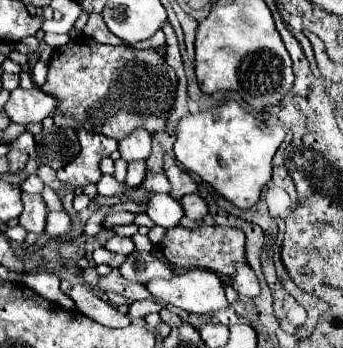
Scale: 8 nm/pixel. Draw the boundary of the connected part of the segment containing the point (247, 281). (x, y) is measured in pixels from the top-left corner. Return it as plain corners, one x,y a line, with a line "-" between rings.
247,263
237,265
237,273
233,277
233,287
243,301
249,301
259,295
259,281

